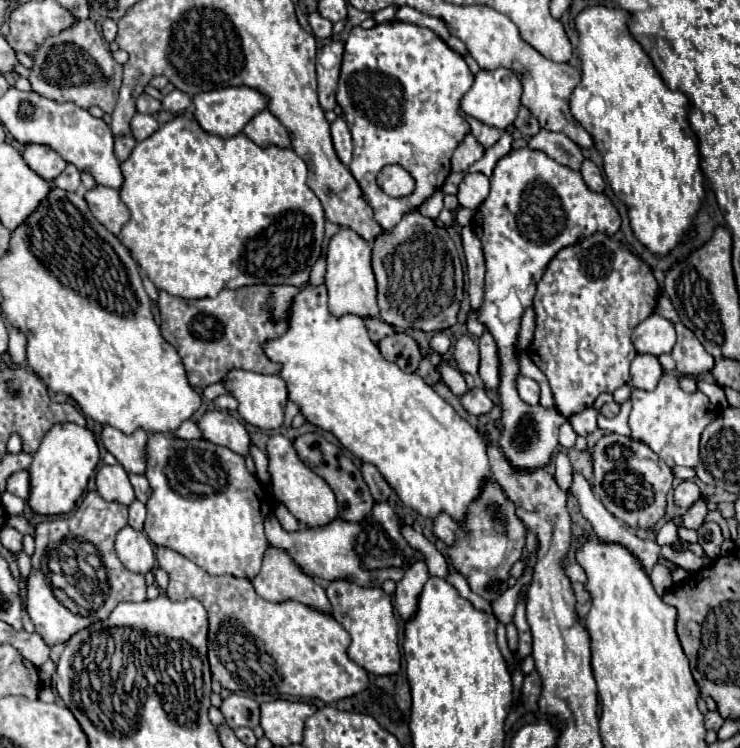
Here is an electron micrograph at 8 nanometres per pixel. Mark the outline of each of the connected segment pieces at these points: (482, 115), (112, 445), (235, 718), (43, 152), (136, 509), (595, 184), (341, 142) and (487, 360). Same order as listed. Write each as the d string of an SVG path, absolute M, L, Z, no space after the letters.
M508 68L480 70L474 76L472 88L464 94L460 108L468 116L472 116L472 118L476 118L476 120L480 120L488 126L506 130L516 120L516 114L518 114L518 108L520 108L520 96L522 96L522 82L518 80L518 76L512 70L508 70Z
M104 426L102 442L106 450L124 466L126 472L130 474L146 472L144 448L148 446L148 434L144 430L136 430L132 436L126 436L124 432L112 426Z
M230 694L228 698L222 700L220 710L230 728L240 728L240 726L256 728L260 724L260 706L256 700L248 696Z
M28 144L24 150L24 160L44 180L54 180L66 168L64 158L42 144Z
M134 500L128 508L130 508L130 520L128 520L128 524L132 528L136 528L136 530L142 530L144 528L144 520L146 520L146 506L142 502Z
M584 160L584 164L582 164L580 172L582 172L584 182L588 184L588 188L590 188L592 192L604 192L606 182L604 182L602 170L600 170L600 168L598 168L598 166L596 166L592 160Z
M338 116L334 122L332 122L332 142L334 142L334 148L336 148L336 154L338 158L348 166L350 160L352 160L352 134L348 130L348 124L342 116Z
M488 330L480 338L480 378L486 384L486 388L498 388L500 384L498 348Z

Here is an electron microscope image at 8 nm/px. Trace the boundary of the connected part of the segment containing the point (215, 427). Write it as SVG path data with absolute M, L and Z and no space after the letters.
M218 410L208 412L200 418L198 426L206 440L226 446L244 458L250 456L250 446L252 446L250 434L244 428L244 424L240 420L236 420L232 414L218 412Z

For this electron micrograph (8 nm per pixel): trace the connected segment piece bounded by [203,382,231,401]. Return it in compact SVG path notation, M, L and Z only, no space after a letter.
M221 382L210 385L203 390L203 397L213 401L220 395L231 395Z

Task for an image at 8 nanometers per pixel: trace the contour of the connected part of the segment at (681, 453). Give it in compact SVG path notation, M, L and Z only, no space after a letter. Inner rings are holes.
M664 374L658 386L652 392L632 390L632 412L628 426L632 436L648 444L670 468L672 466L690 466L694 468L700 460L700 434L704 428L716 420L718 408L714 408L700 390L688 394L678 386L678 378Z

